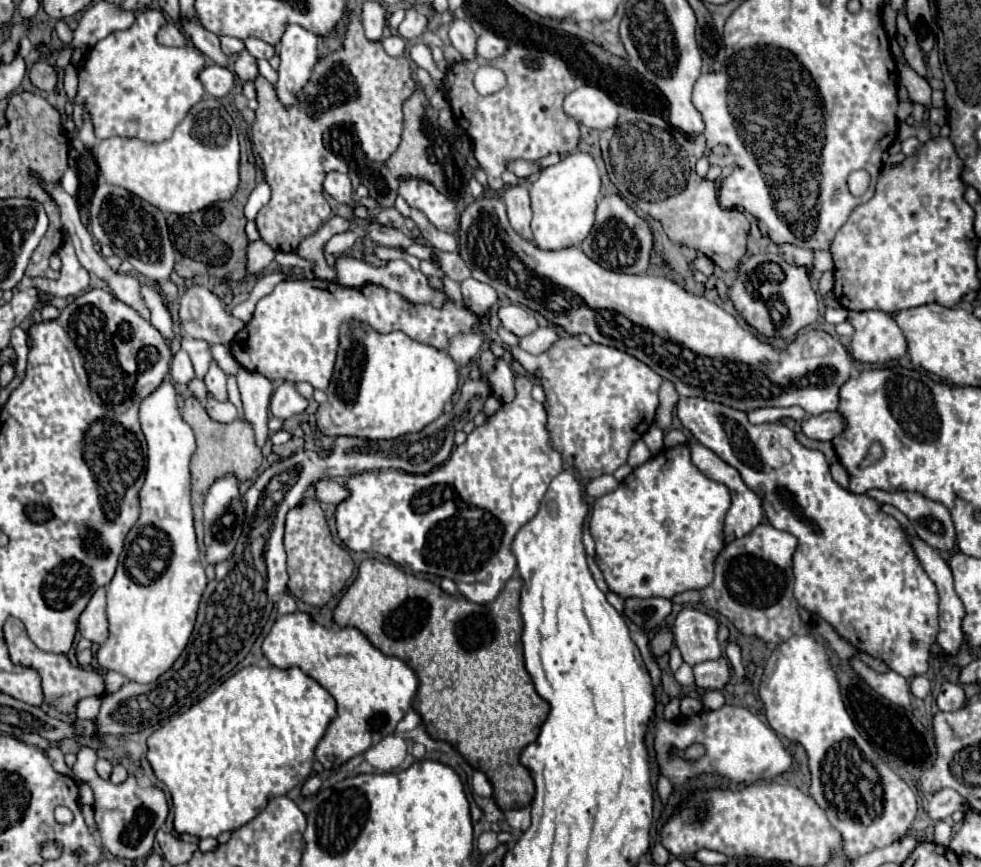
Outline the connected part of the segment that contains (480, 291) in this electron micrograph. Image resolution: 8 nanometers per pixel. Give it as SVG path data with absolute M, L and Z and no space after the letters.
M472 277L462 281L462 293L464 293L466 301L468 301L468 307L476 315L484 315L484 311L490 309L498 301L498 295L490 285L480 283L480 281L472 279Z

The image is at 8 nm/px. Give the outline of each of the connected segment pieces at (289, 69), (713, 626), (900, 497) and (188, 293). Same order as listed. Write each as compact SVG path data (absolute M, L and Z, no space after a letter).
M288 25L278 55L282 59L278 69L278 99L284 107L292 107L298 103L298 93L308 83L312 69L318 61L316 55L318 39L314 33L300 29L300 25Z
M684 607L674 621L674 643L688 665L722 657L716 635L718 619L704 611Z
M872 489L867 493L881 503L900 509L914 525L918 537L938 551L952 551L956 547L956 531L948 509L918 493L890 493Z
M190 285L180 299L182 335L230 343L244 323L226 313L222 301L204 285Z

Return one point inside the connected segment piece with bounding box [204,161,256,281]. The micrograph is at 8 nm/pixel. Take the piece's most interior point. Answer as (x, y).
(225, 219)

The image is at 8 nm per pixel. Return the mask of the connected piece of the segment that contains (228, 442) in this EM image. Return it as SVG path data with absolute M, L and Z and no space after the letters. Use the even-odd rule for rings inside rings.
M188 397L186 403L184 403L184 409L182 409L182 419L192 427L194 435L196 435L196 453L192 455L192 463L190 463L190 471L192 471L192 507L194 507L194 525L196 525L196 535L198 535L198 547L200 547L200 557L202 557L202 563L204 563L204 543L202 543L202 503L204 503L204 497L208 493L208 487L232 473L236 475L236 479L240 483L244 481L250 481L256 473L258 473L258 467L262 463L262 453L254 441L254 431L252 431L252 425L244 419L236 419L234 423L230 425L222 425L218 421L212 421L206 411L204 411L204 405L194 399L194 397ZM212 429L220 429L222 431L222 441L212 441Z

